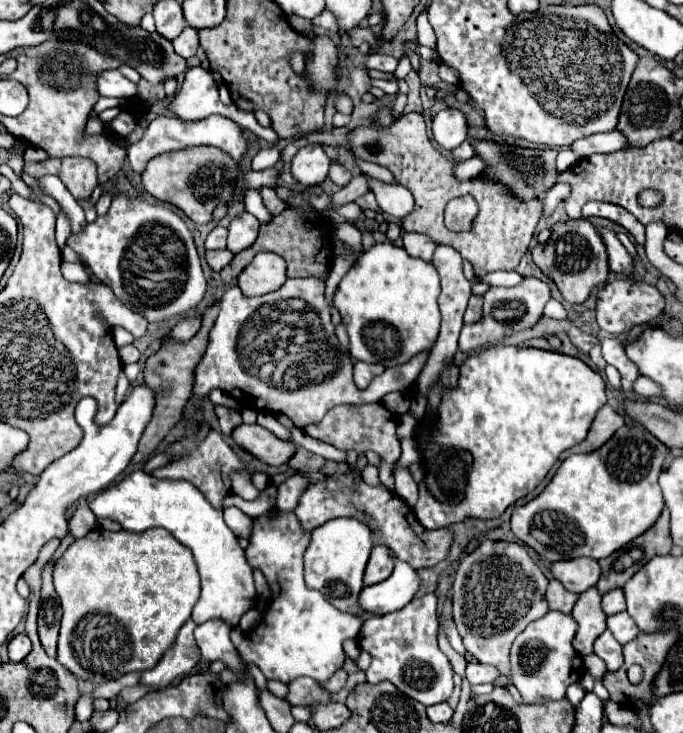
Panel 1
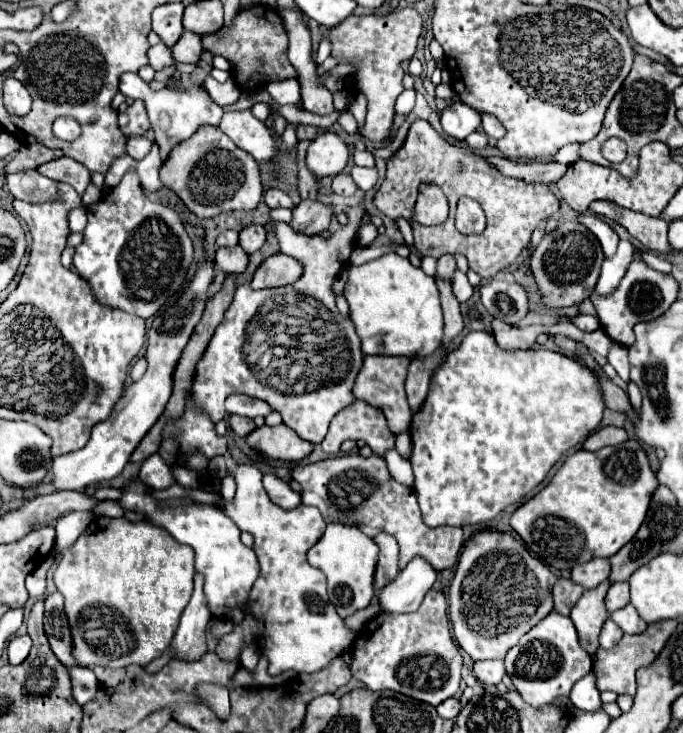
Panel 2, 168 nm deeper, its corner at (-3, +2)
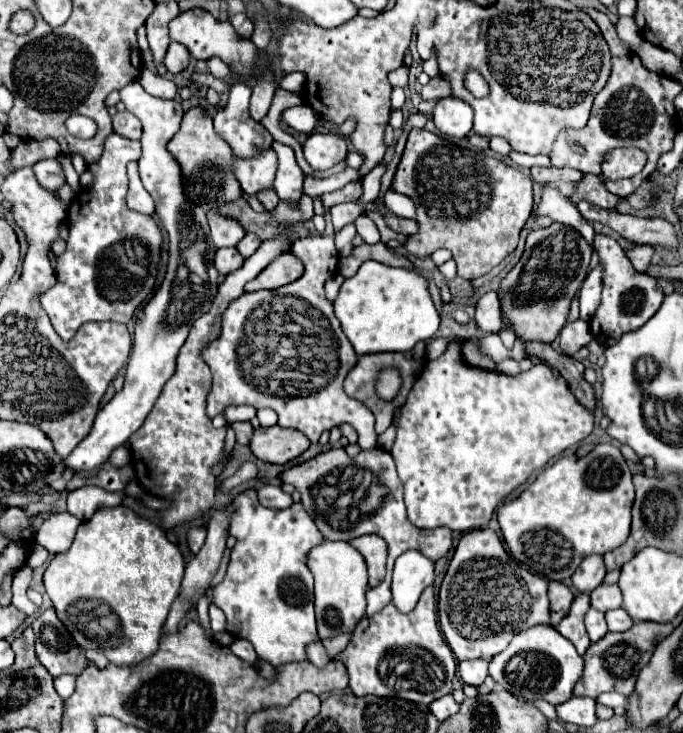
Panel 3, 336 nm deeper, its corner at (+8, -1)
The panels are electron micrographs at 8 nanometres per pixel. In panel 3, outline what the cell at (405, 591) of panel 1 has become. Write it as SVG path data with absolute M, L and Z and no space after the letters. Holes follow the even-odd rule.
M409 550L401 554L393 570L393 602L397 610L411 612L421 596L421 592L435 580L435 564L429 562L419 550Z

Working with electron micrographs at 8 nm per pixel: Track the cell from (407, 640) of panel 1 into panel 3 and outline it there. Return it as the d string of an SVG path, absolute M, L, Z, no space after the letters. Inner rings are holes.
M433 586L423 590L417 606L409 614L397 612L393 602L389 602L381 612L363 618L347 648L337 658L349 668L349 688L355 696L373 694L431 704L453 692L451 682L455 678L457 662L437 622L437 598Z

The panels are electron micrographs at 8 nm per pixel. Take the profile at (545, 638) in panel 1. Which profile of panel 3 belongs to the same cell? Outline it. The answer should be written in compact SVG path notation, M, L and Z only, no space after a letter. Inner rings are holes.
M533 626L517 634L511 644L489 662L489 676L507 692L525 698L527 702L545 700L553 706L563 704L573 696L573 686L581 678L581 672L583 658L553 626Z

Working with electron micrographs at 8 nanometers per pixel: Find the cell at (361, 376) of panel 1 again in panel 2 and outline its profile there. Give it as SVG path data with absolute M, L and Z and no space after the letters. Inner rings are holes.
M368 355L368 357L364 357L364 365L354 383L354 397L362 399L374 407L380 407L384 411L384 415L388 417L388 427L396 435L408 431L413 417L406 393L404 393L404 379L406 379L408 365L410 365L410 359L406 359L406 357L380 357L380 355L372 357L372 355Z

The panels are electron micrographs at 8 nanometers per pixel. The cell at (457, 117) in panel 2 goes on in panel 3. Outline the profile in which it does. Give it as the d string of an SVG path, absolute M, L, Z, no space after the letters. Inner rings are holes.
M453 96L441 98L433 110L433 122L439 132L455 138L465 138L473 126L473 108Z

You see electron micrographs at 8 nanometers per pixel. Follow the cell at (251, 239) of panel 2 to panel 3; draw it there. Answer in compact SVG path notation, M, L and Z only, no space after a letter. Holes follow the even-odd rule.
M247 234L247 236L237 244L237 250L241 252L243 258L249 258L259 246L261 246L261 240L257 238L257 234Z

